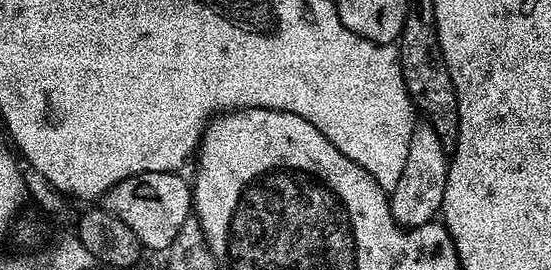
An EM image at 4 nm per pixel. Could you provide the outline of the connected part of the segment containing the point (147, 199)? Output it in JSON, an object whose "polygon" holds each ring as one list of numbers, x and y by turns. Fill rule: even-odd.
{"polygon":[[162,171,125,177,125,181,117,181,117,185,110,187,107,194,102,196,102,206,125,221,125,225,137,233,137,241,148,252,166,252,173,237,181,233,181,225,185,225,185,221,193,215,192,184,188,180,186,183,181,176,174,171]]}

